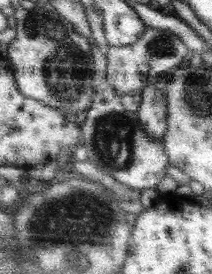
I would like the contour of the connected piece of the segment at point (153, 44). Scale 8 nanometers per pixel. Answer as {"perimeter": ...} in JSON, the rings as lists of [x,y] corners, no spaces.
{"perimeter":[[[148,26],[134,44],[126,47],[111,47],[106,52],[108,58],[106,82],[120,98],[142,90],[145,86],[160,83],[170,69],[185,64],[189,58],[186,48],[184,41],[174,33]]]}

